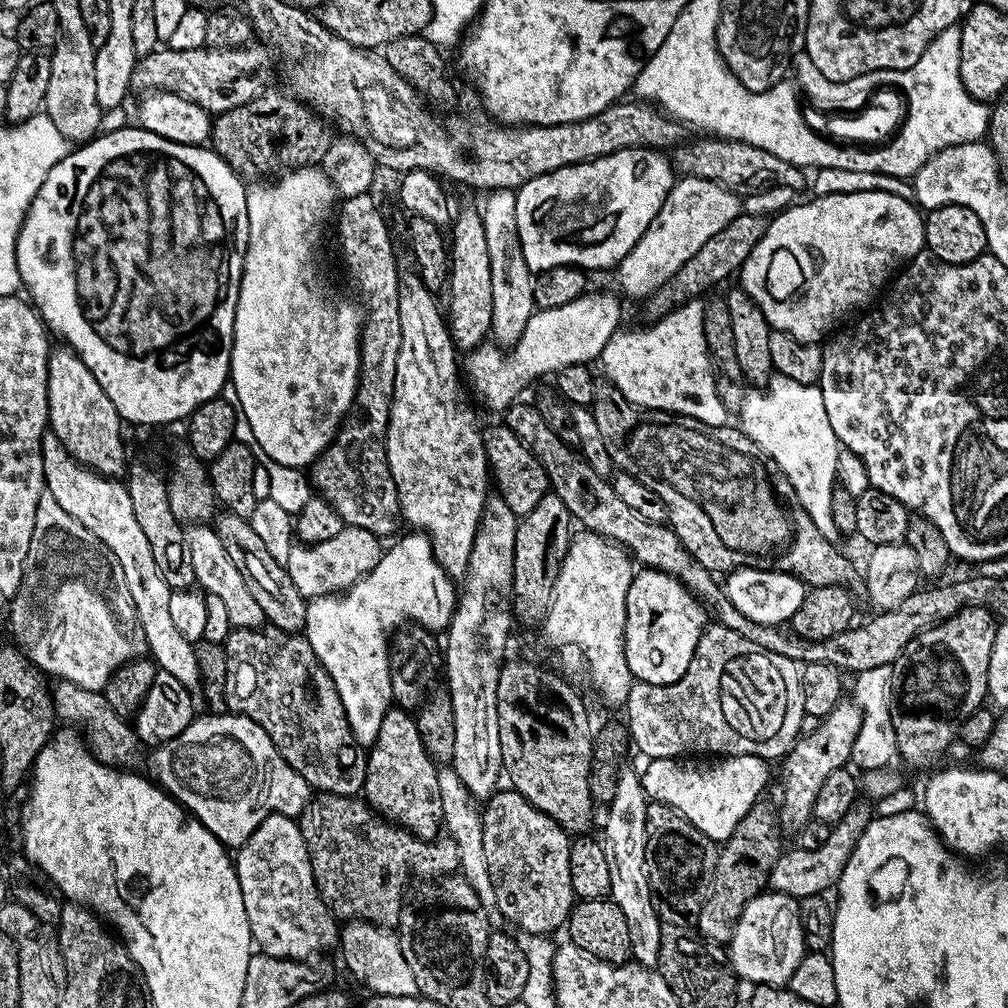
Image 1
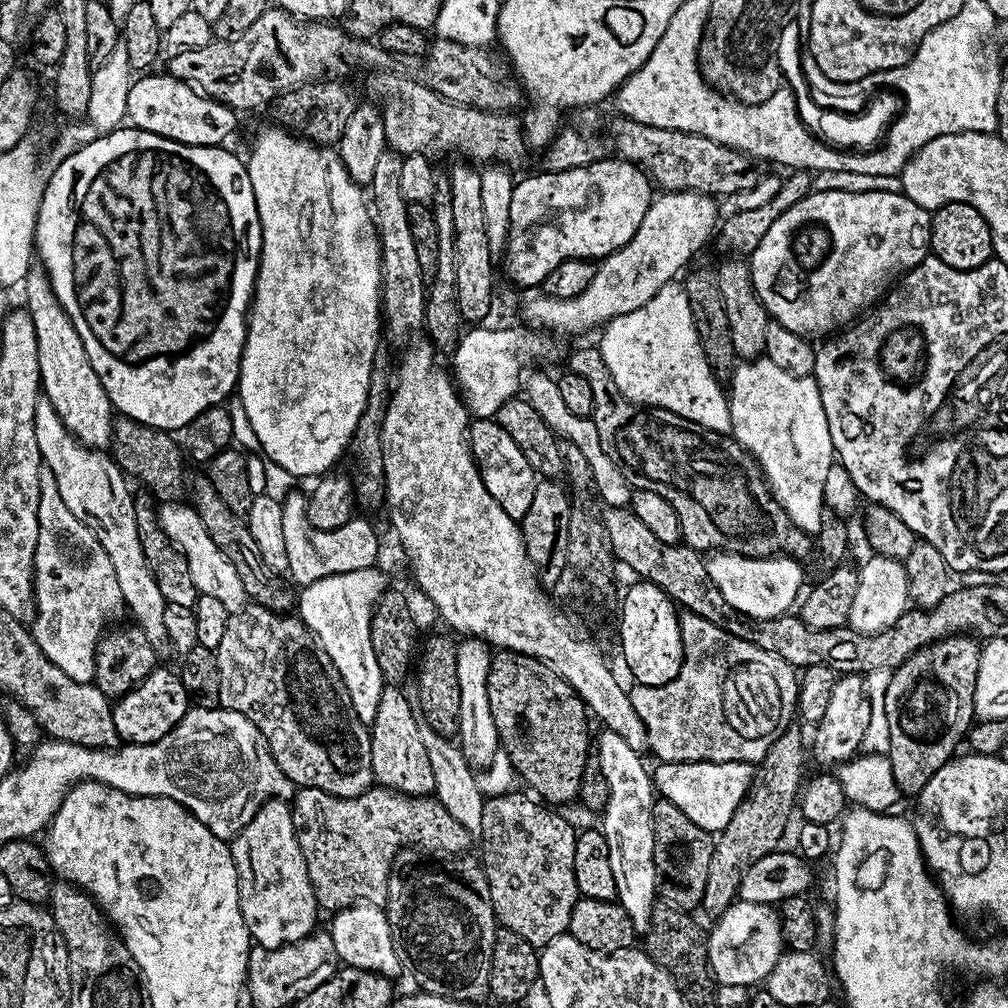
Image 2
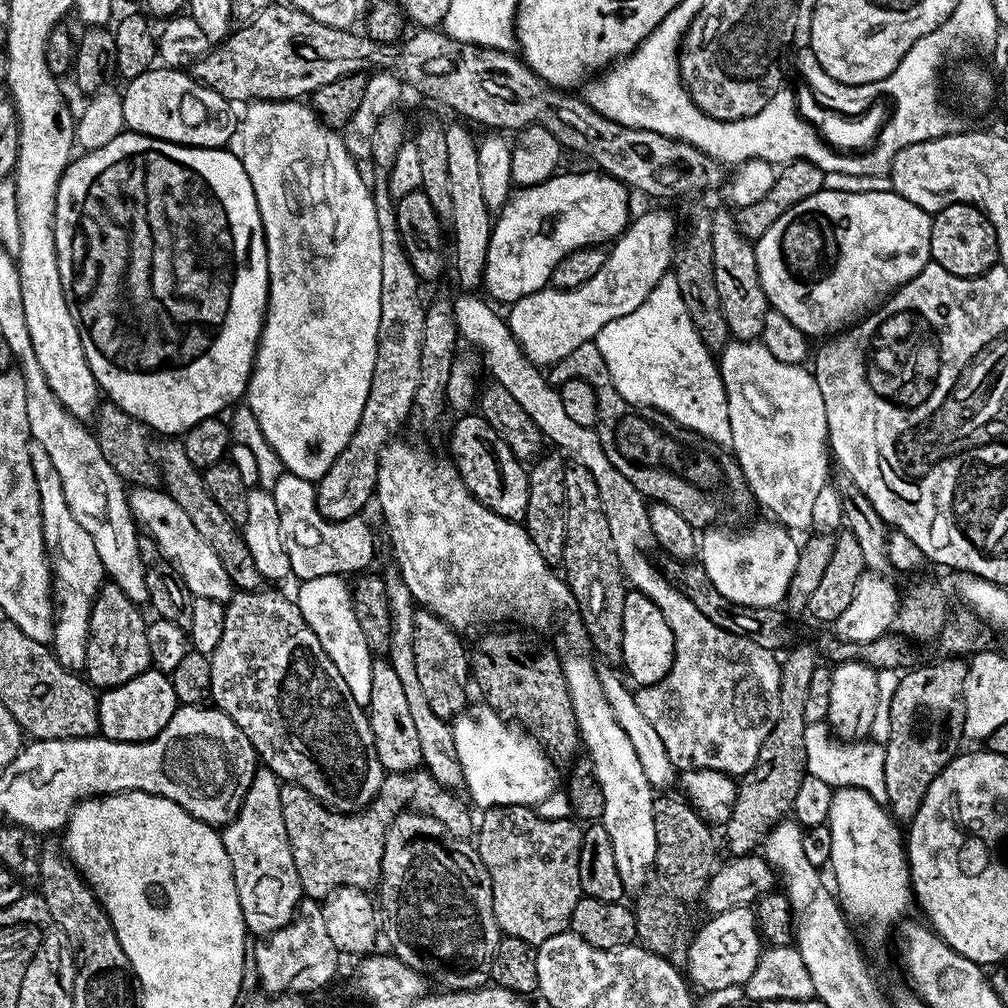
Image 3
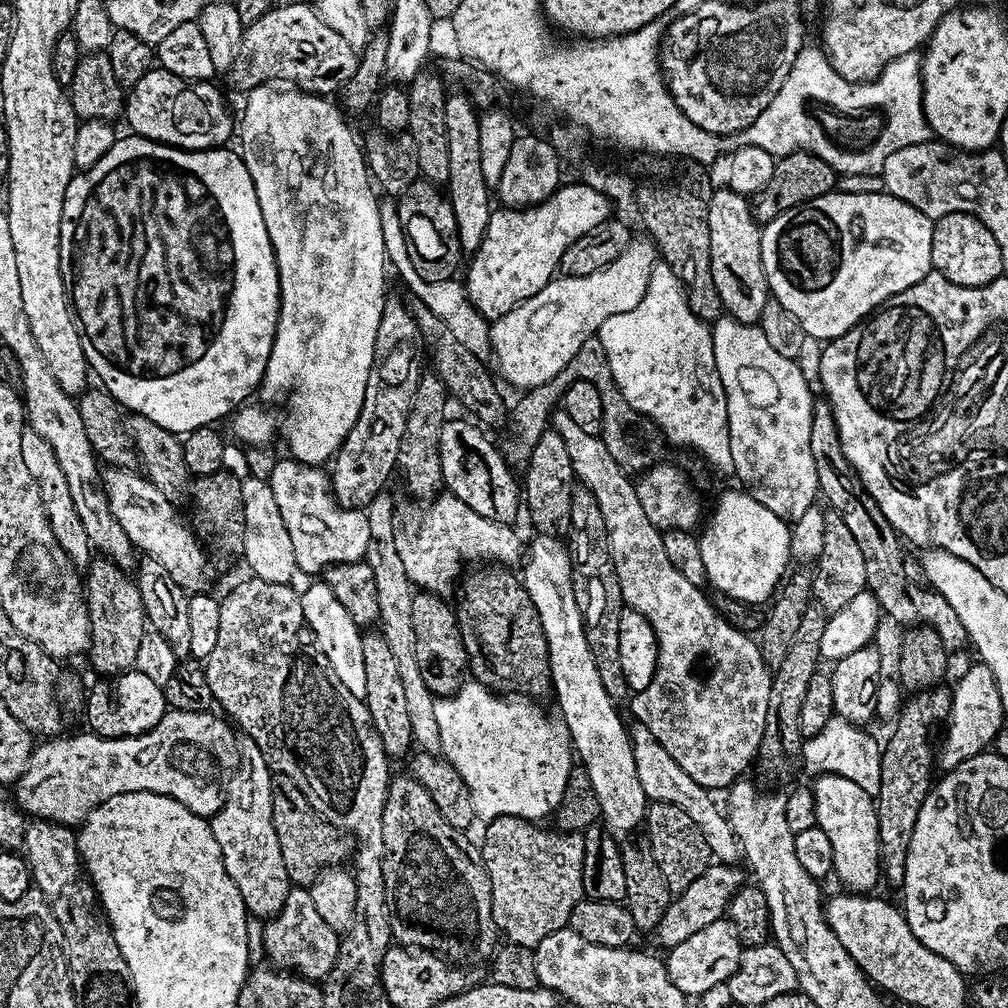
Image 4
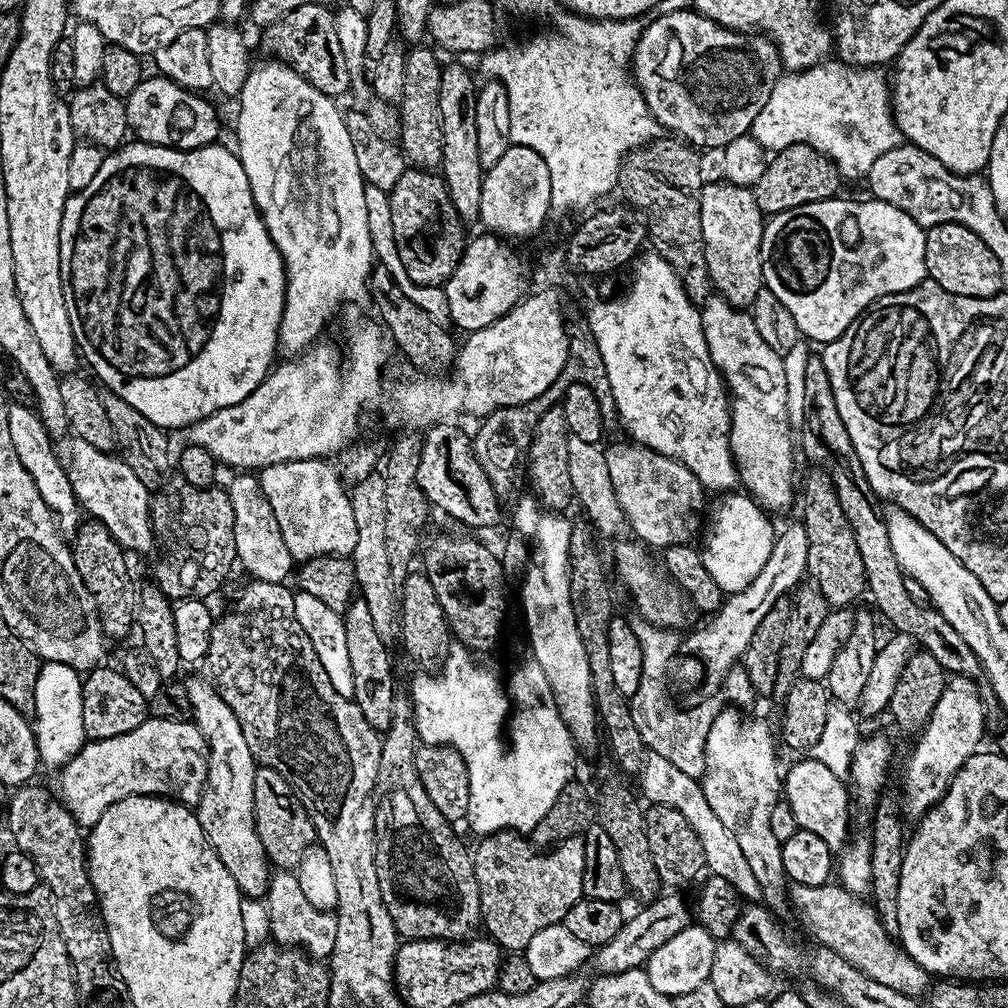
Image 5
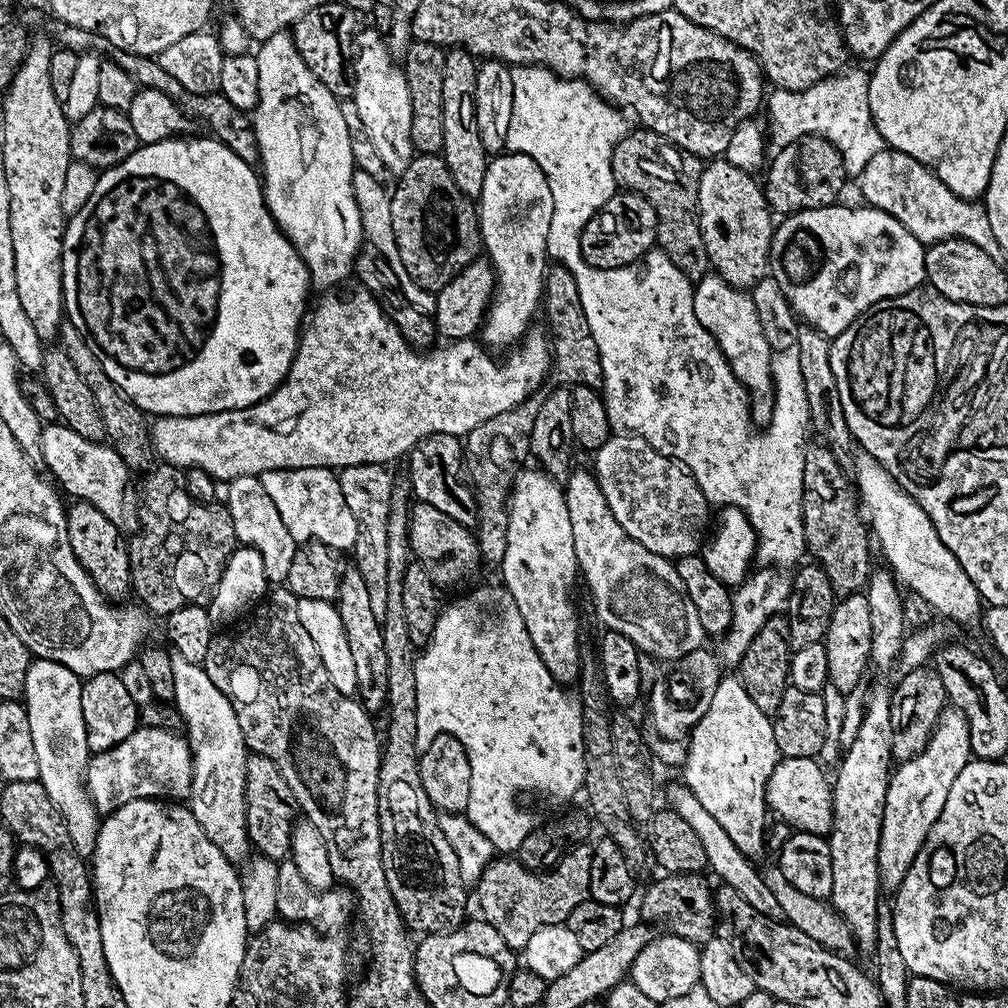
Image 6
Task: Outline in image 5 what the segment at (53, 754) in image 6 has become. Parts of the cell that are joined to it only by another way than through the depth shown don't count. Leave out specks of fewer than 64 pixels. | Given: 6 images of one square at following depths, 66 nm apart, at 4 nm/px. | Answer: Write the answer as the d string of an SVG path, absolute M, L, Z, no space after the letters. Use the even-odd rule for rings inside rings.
M45 661L36 675L32 688L33 728L38 742L39 756L43 765L62 766L87 741L85 723L82 722L83 679L79 671L66 663ZM80 676L80 677L79 677Z

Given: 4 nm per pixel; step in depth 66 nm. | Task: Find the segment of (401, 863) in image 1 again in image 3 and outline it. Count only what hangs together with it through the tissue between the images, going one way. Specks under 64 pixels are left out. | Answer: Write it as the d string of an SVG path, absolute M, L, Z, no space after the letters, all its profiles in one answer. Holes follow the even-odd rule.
M424 768L410 772L387 773L380 793L372 799L366 808L358 812L335 812L328 808L318 798L314 798L302 786L287 782L279 785L280 801L282 802L282 822L286 822L286 834L290 838L290 850L294 854L294 866L298 870L298 878L303 895L309 901L320 902L323 896L331 894L335 888L372 888L380 882L380 867L384 853L384 839L390 825L397 816L405 811L407 800L420 800L419 807L434 818L438 818L446 826L446 830L459 840L469 841L476 830L475 817L468 809L460 805L458 794L445 786L440 785Z

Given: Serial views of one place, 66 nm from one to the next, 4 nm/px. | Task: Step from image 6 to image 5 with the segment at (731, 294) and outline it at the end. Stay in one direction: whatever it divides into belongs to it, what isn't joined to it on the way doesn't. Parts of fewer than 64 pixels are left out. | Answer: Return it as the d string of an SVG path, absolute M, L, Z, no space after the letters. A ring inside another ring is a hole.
M719 294L713 295L703 305L700 321L706 346L730 393L732 427L728 430L728 444L732 447L732 463L736 465L739 483L745 484L743 487L765 509L784 508L796 492L796 452L792 449L792 424L788 421L790 385L784 369L784 356L762 342L762 334L758 334L758 326L747 311L735 308Z

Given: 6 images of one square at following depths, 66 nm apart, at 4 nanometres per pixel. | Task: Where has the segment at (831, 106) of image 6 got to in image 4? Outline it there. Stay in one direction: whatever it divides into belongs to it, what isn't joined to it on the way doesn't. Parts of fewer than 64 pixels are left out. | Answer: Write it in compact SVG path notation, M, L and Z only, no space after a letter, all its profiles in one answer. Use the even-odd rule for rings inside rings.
M805 46L798 53L797 59L793 64L802 64L802 78L796 76L788 76L785 80L786 90L781 90L780 94L774 98L770 106L755 118L752 125L745 129L742 133L744 144L750 146L758 146L762 150L769 152L771 156L782 157L789 156L792 152L812 152L818 158L822 158L822 162L826 162L838 174L843 174L837 179L837 191L846 193L864 193L864 192L883 192L884 180L879 175L870 176L871 172L876 174L883 173L886 156L880 156L880 148L877 144L888 144L888 140L874 139L878 135L878 130L882 126L886 126L886 120L878 120L878 124L870 122L870 130L864 132L852 132L848 134L848 144L852 148L852 158L850 156L842 156L836 154L836 150L832 150L826 140L822 138L820 130L802 116L800 110L800 102L804 100L804 94L824 94L824 96L834 96L834 100L840 100L842 108L852 108L852 102L856 102L856 106L864 106L864 104L872 104L872 88L850 88L852 81L842 78L834 70L834 66L828 61L824 54L823 47Z

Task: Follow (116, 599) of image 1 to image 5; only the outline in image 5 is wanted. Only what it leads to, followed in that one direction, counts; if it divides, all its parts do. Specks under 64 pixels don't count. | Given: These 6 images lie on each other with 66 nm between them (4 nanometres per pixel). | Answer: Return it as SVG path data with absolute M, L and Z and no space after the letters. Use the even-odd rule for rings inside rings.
M13 403L8 409L8 421L10 422L10 440L14 442L14 450L26 466L26 474L34 478L34 486L38 486L38 494L42 494L42 502L56 517L56 527L65 537L75 537L76 529L82 523L82 509L80 499L74 494L74 486L68 477L68 469L56 457L54 437L46 430L40 417L27 404Z

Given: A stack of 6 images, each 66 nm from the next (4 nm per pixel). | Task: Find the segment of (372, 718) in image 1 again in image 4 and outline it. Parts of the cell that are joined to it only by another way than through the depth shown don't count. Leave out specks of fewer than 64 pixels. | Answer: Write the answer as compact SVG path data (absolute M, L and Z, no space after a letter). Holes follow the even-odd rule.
M327 582L312 584L308 589L303 589L300 601L306 622L312 630L312 635L316 637L320 651L328 660L332 675L341 685L350 686L353 692L363 693L366 686L366 666L362 666L362 632L352 621L346 606L338 602Z

